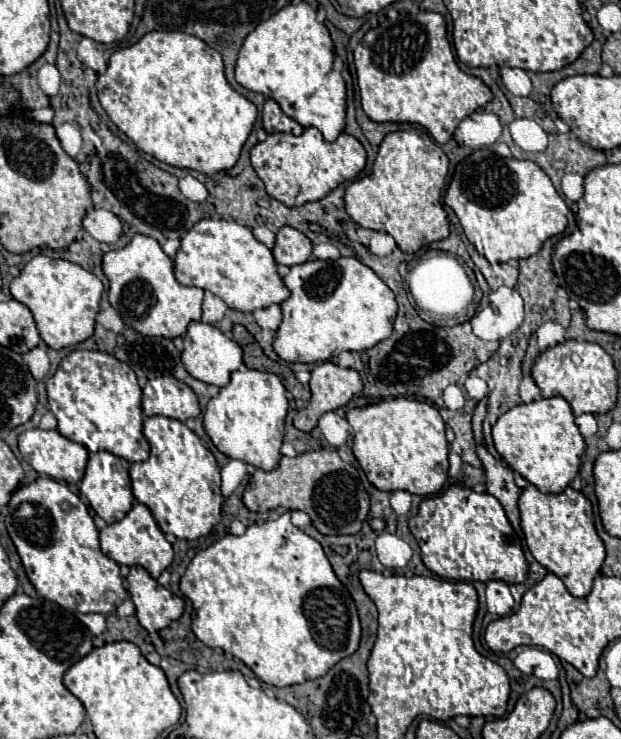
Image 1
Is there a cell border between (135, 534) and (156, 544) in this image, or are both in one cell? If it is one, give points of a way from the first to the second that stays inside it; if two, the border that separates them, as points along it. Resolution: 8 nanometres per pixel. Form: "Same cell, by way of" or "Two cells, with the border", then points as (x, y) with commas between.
Same cell, by way of (145, 540)

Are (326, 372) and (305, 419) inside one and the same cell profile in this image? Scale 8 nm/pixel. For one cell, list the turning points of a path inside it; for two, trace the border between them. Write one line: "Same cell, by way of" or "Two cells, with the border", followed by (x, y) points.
Same cell, by way of (307, 411), (302, 417)

